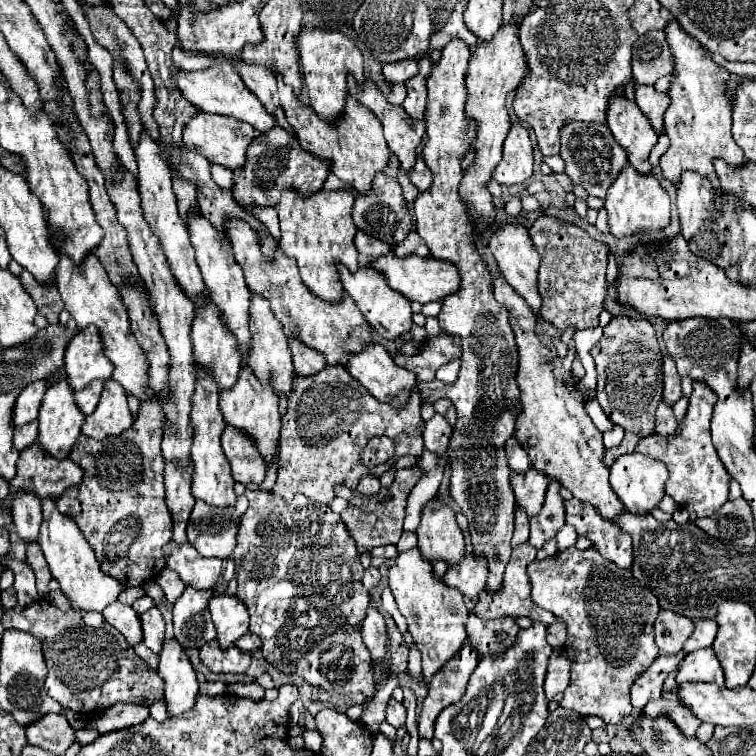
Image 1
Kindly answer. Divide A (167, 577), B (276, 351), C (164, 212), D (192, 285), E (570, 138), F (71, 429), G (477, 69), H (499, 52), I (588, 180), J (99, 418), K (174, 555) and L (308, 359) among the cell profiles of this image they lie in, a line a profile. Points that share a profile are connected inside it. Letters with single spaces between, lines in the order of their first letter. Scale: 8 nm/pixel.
A
B
C D
E I
F
G H
J
K
L

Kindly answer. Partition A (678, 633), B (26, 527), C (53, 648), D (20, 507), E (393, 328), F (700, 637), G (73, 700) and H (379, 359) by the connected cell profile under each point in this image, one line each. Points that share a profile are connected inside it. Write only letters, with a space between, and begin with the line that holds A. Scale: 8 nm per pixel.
A
B D
C G
E
F
H

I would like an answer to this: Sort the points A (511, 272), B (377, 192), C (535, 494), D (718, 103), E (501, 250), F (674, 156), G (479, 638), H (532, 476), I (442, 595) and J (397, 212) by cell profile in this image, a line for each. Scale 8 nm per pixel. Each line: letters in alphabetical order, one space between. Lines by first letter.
A E
B J
C H
D F
G
I

